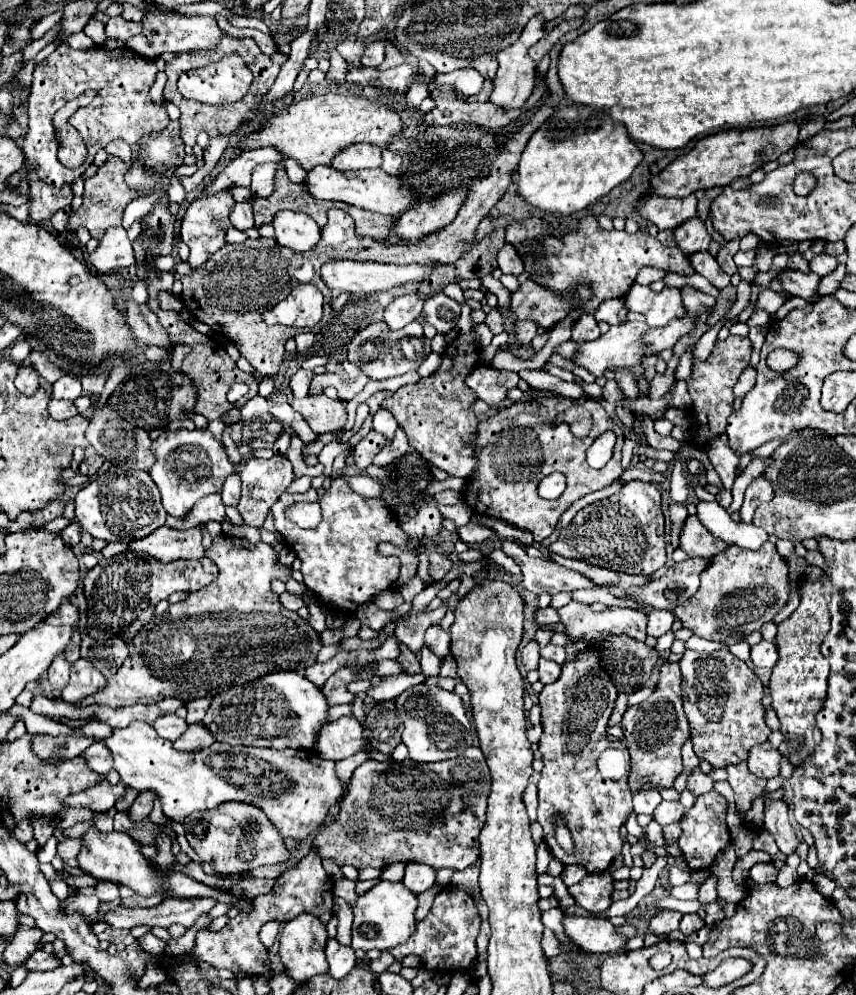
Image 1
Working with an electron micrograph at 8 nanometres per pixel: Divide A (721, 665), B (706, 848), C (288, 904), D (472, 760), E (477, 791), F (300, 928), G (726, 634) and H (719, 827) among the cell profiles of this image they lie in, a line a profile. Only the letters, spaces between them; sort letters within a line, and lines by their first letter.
A
B H
C
D E
F
G

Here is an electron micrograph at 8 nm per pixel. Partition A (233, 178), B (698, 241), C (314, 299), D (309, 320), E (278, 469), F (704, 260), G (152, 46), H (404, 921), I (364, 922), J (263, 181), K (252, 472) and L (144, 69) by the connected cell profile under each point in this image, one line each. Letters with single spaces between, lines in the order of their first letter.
A
B
C D
E K
F
G
H I
J
L

